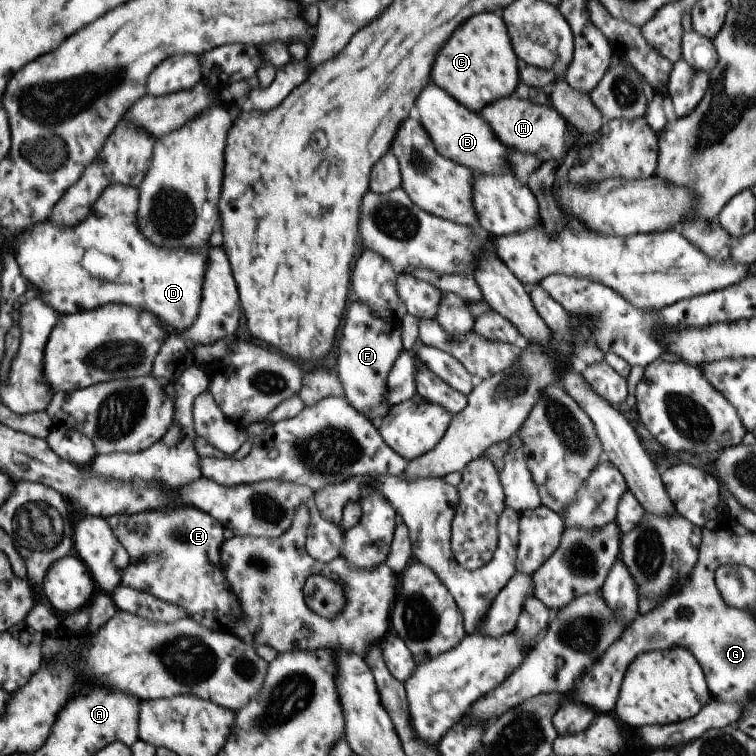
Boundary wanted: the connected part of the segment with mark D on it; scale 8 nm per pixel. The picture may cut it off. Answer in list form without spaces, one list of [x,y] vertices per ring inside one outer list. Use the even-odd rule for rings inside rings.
[[[109,184],[99,194],[85,220],[73,228],[61,228],[47,219],[17,236],[13,253],[21,276],[29,287],[42,291],[45,304],[57,314],[69,315],[113,302],[147,310],[177,332],[193,324],[199,312],[207,264],[205,256],[210,244],[187,250],[165,250],[151,244],[137,228],[137,202],[137,188]],[[88,248],[113,258],[119,268],[114,280],[96,278],[81,266],[79,262]]]

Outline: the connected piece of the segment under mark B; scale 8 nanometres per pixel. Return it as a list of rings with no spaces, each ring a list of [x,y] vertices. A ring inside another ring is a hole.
[[[431,80],[427,81],[423,90],[419,92],[414,105],[419,113],[418,121],[427,132],[433,148],[436,148],[441,156],[479,174],[509,171],[510,150],[497,140],[487,122],[483,122],[478,113],[467,110]]]

